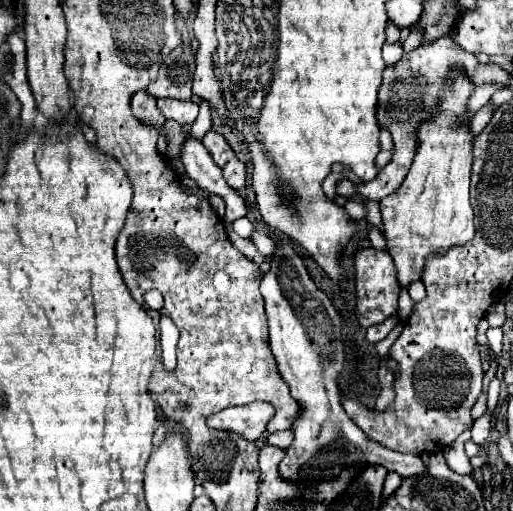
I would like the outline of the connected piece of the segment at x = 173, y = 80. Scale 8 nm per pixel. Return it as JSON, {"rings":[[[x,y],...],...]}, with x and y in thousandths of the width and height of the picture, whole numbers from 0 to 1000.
{"rings":[[[351,86],[347,98],[331,102],[312,129],[308,157],[288,168],[288,180],[308,192],[374,192],[374,160],[382,141],[382,110],[374,86]]]}

